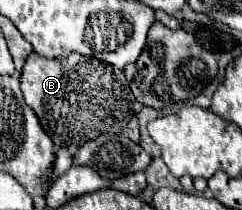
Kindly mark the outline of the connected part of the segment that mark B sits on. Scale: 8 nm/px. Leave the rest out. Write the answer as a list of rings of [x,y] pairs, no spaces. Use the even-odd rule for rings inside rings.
[[[30,54],[20,74],[20,86],[26,104],[36,112],[42,128],[54,138],[58,148],[68,148],[72,154],[86,142],[100,134],[120,134],[134,116],[134,98],[120,68],[100,62],[98,58],[84,58],[72,54],[68,58],[40,58]]]

